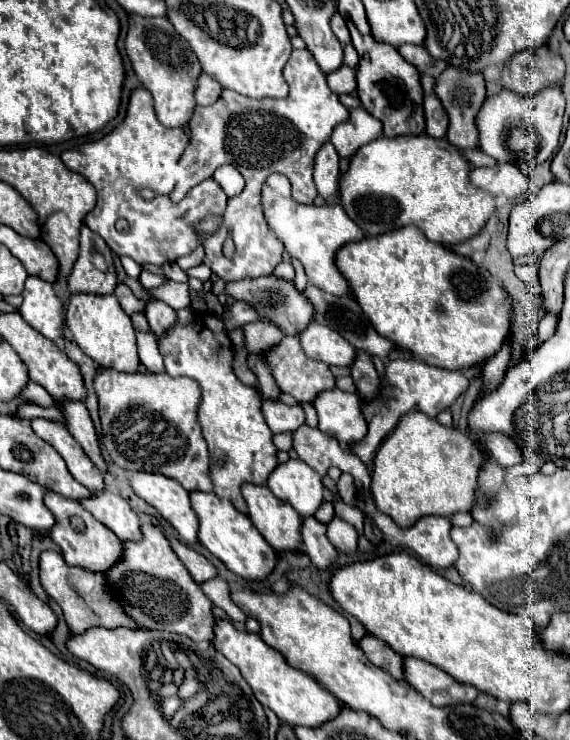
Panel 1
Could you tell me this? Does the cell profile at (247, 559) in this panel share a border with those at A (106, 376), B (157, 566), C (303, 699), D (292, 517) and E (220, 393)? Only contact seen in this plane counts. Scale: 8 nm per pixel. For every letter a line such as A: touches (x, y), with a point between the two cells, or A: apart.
A: touches (201, 491)
B: apart
C: apart
D: touches (261, 534)
E: touches (230, 502)

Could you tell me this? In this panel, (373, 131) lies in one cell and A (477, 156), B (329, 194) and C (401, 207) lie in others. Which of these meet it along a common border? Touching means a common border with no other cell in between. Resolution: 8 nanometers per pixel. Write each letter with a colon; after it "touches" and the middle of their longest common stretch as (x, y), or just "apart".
A: apart
B: touches (335, 149)
C: touches (365, 144)

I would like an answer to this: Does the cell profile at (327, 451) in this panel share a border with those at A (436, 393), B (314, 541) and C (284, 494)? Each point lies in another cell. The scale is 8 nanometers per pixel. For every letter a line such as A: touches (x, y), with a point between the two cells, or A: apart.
A: touches (361, 460)
B: apart
C: touches (310, 467)

